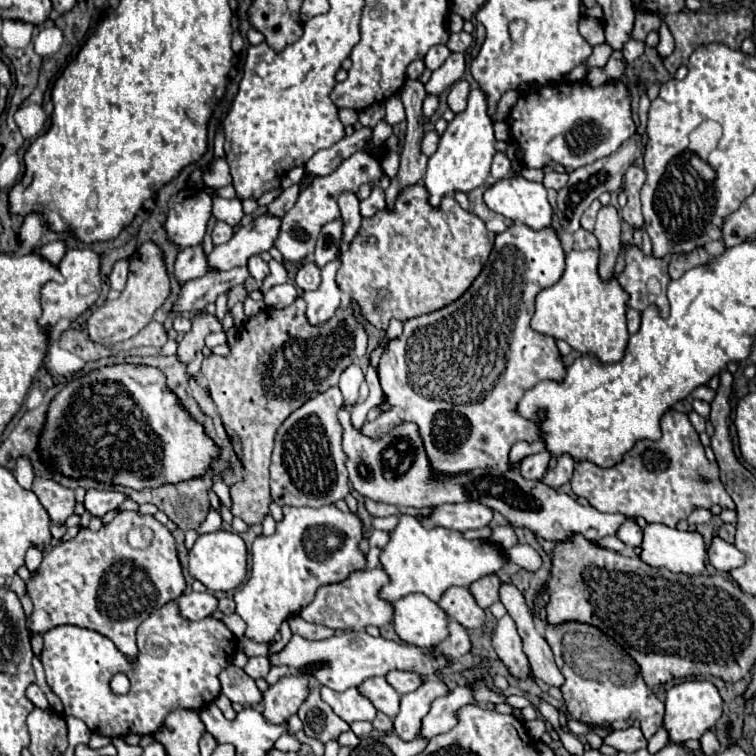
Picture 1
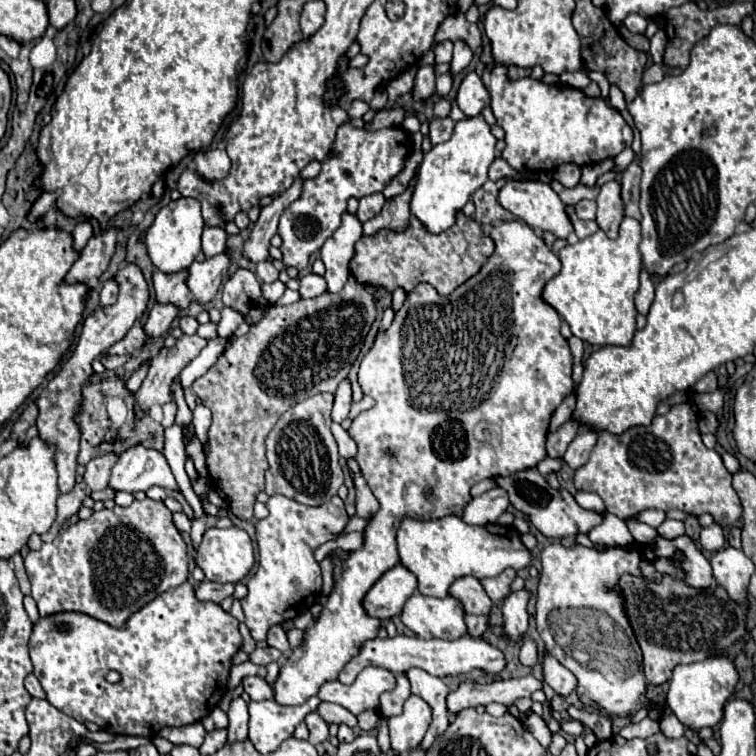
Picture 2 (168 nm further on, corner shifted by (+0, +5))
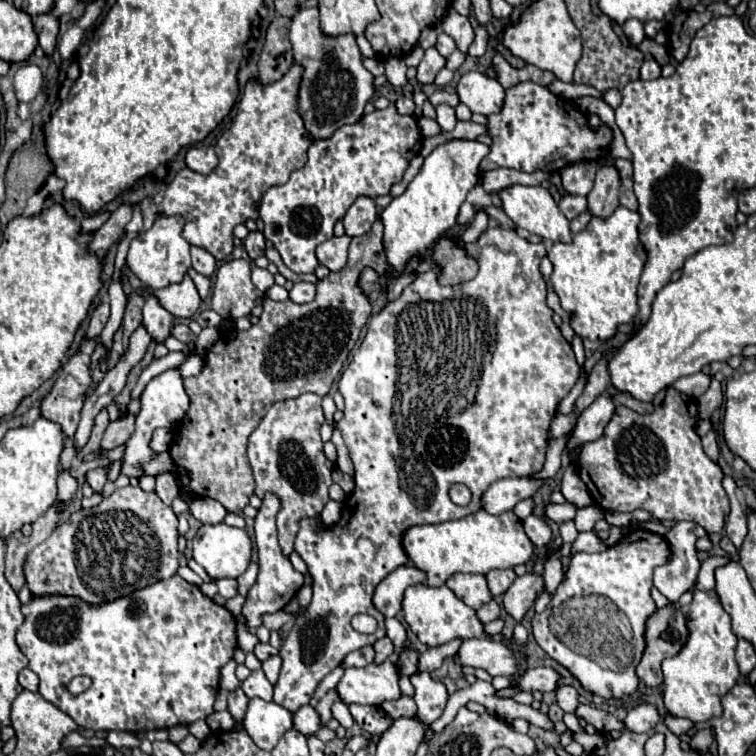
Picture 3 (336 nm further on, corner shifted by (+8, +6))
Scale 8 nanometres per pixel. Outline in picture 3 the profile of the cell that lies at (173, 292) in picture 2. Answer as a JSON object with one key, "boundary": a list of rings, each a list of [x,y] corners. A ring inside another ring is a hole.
{"boundary":[[[151,296],[143,306],[143,326],[157,344],[163,344],[171,336],[173,316],[157,302],[155,296]]]}

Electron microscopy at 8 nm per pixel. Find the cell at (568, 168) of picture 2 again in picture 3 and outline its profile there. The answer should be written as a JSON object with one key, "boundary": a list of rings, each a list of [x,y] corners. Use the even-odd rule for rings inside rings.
{"boundary":[[[573,162],[563,168],[561,172],[561,184],[567,194],[575,196],[587,196],[593,186],[595,178],[595,162]]]}

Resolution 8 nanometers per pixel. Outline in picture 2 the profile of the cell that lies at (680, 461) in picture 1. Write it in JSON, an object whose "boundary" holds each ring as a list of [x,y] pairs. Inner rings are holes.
{"boundary":[[[689,403],[675,405],[669,409],[669,413],[657,415],[651,425],[631,427],[623,435],[611,435],[607,431],[601,431],[589,455],[589,461],[575,471],[575,489],[597,493],[603,499],[607,511],[623,519],[632,537],[640,544],[650,545],[658,535],[656,529],[655,534],[648,534],[648,528],[643,528],[643,523],[635,519],[645,509],[681,509],[697,517],[703,513],[711,513],[721,527],[735,525],[741,517],[741,501],[731,487],[731,473],[725,469],[723,459],[717,455],[717,451],[703,445],[697,429],[697,413]]]}

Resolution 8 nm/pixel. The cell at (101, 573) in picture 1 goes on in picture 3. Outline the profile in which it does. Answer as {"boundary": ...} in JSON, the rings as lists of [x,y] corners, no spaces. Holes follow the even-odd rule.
{"boundary":[[[125,486],[107,496],[99,506],[79,510],[61,522],[47,540],[29,552],[25,562],[25,578],[33,596],[67,594],[79,596],[89,604],[99,604],[127,596],[153,580],[171,578],[179,568],[177,540],[177,514],[171,506],[163,504],[155,492],[145,492],[139,486]]]}

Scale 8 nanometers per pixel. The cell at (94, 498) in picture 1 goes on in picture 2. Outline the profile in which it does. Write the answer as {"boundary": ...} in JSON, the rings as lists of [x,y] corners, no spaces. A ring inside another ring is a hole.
{"boundary":[[[143,445],[129,449],[119,463],[111,469],[111,479],[107,483],[109,489],[117,491],[127,491],[127,493],[137,493],[137,491],[147,491],[151,485],[159,485],[163,489],[179,489],[177,481],[165,461],[165,455],[147,449]]]}

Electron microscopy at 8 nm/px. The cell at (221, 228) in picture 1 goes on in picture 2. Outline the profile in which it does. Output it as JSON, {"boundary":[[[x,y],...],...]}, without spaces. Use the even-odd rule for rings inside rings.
{"boundary":[[[205,227],[203,229],[203,253],[213,257],[225,249],[227,233],[221,227]]]}

